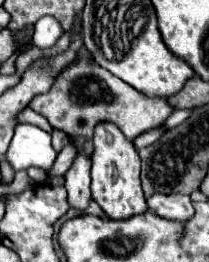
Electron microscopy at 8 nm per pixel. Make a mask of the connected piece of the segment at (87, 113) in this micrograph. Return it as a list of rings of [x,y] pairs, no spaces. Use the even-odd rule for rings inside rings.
[[[79,60],[67,66],[57,76],[53,88],[47,94],[35,96],[31,108],[43,114],[53,128],[65,132],[69,138],[83,136],[83,140],[87,140],[87,156],[91,156],[91,138],[99,122],[113,122],[121,128],[127,140],[133,140],[139,134],[161,126],[173,112],[165,98],[147,98],[101,66],[87,64],[87,60]]]

